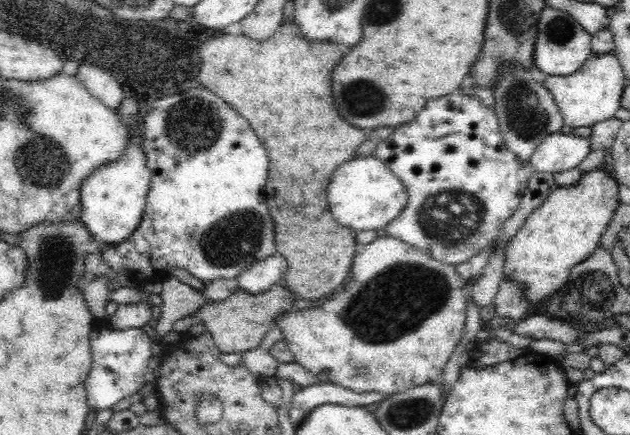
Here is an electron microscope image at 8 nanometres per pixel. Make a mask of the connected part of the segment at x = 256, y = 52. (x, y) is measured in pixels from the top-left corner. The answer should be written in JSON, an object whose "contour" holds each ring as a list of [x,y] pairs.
{"contour":[[[293,21],[282,23],[267,41],[255,41],[246,35],[221,35],[205,39],[199,47],[199,85],[209,88],[233,106],[248,122],[269,153],[269,173],[265,195],[275,219],[276,251],[287,261],[285,287],[296,299],[316,300],[333,293],[347,279],[349,267],[360,247],[356,233],[333,218],[327,203],[327,185],[333,171],[355,157],[365,133],[339,117],[331,99],[331,73],[346,49],[338,43],[307,41]]]}

